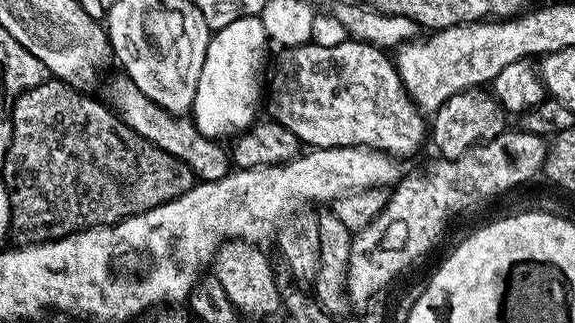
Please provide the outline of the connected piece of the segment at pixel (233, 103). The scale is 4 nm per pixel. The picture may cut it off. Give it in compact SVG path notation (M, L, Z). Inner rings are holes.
M260 17L232 21L227 28L212 35L191 109L193 123L203 136L229 140L246 133L258 121L257 105L260 107L263 102L261 77L264 79L267 74L265 46L267 39Z

